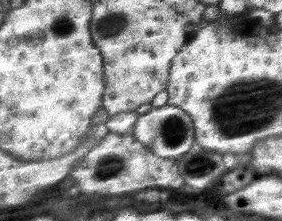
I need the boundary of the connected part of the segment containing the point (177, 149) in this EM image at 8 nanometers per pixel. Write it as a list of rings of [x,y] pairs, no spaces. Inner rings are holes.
[[[168,103],[138,115],[131,133],[151,153],[162,158],[178,159],[196,142],[191,118],[186,110]]]

